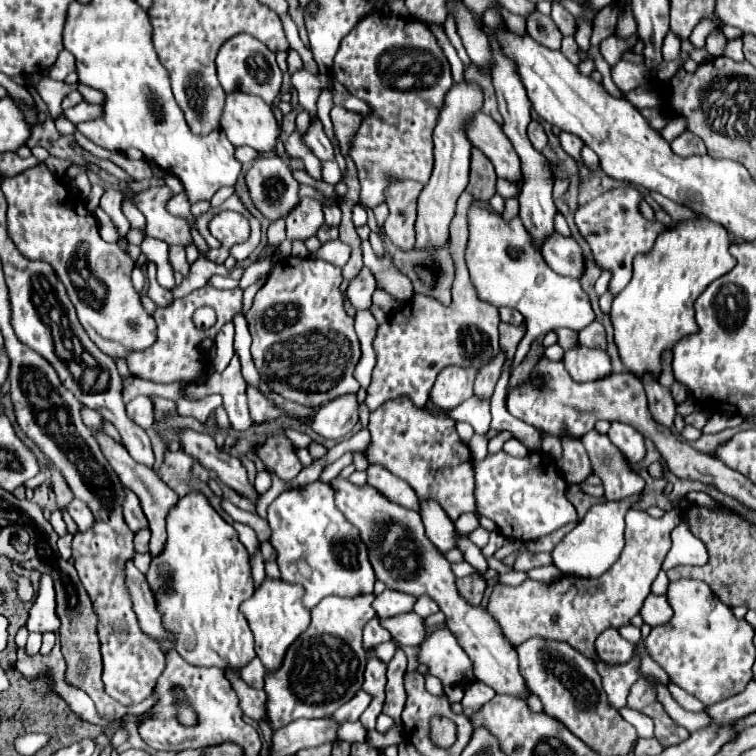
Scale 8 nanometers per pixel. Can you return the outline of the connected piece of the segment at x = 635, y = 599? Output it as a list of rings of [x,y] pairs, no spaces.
[[[629,509],[625,515],[625,549],[623,549],[619,561],[615,561],[611,565],[611,569],[605,571],[601,577],[585,579],[585,577],[563,575],[551,583],[523,581],[517,587],[495,585],[493,593],[489,597],[489,603],[487,603],[487,611],[499,623],[505,639],[513,647],[521,645],[523,641],[527,641],[531,637],[543,637],[543,639],[567,643],[573,649],[577,649],[581,655],[585,655],[587,659],[597,661],[599,657],[597,657],[597,649],[595,649],[595,639],[609,627],[619,629],[621,625],[627,625],[641,611],[643,601],[651,593],[651,585],[653,585],[657,573],[661,571],[661,563],[663,563],[667,551],[671,549],[671,531],[679,525],[679,521],[681,521],[679,509],[667,511],[661,519],[653,519],[645,511],[639,511],[639,509]]]

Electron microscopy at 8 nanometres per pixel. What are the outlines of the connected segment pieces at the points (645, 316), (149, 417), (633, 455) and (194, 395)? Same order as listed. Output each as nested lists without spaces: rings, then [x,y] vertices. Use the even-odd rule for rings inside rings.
[[[699,217],[695,221],[673,223],[669,233],[661,233],[653,253],[637,257],[631,283],[615,297],[611,307],[611,323],[621,363],[637,379],[645,375],[659,379],[663,353],[673,351],[683,337],[699,331],[693,307],[697,297],[711,281],[729,273],[733,267],[735,259],[729,255],[729,235],[721,225],[713,225],[713,221]]]
[[[139,395],[129,401],[127,415],[143,429],[153,427],[153,405],[149,405],[149,397],[145,397],[145,395]]]
[[[611,423],[611,429],[609,429],[607,437],[621,451],[621,455],[625,457],[625,461],[629,465],[637,465],[639,461],[643,461],[643,457],[645,457],[645,439],[633,427],[621,425],[621,423]]]
[[[235,355],[229,363],[229,367],[223,373],[215,373],[207,379],[205,385],[187,385],[185,395],[191,401],[206,398],[206,393],[220,393],[223,398],[222,406],[227,412],[229,421],[235,431],[247,431],[253,421],[249,417],[247,409],[247,397],[245,397],[245,379],[239,369],[239,357]]]

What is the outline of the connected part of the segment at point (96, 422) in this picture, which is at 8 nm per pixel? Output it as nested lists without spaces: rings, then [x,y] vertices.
[[[83,407],[81,410],[81,416],[83,419],[83,422],[89,426],[96,428],[98,431],[103,432],[102,429],[102,416],[100,413],[97,413],[97,411],[93,409],[89,409],[88,407]]]

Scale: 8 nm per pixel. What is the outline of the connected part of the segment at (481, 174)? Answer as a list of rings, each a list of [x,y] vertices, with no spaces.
[[[473,153],[471,155],[471,177],[469,177],[467,191],[473,197],[487,201],[495,193],[495,181],[497,181],[497,175],[495,175],[495,169],[489,163],[489,159],[481,153]]]

